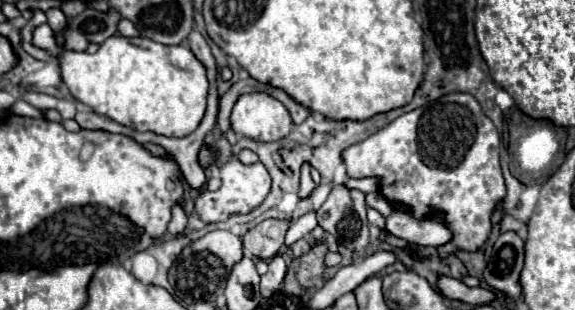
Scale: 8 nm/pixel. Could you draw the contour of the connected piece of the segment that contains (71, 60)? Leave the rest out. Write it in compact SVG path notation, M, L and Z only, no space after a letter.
M45 23L33 31L33 35L43 35L43 49L49 54L55 55L61 63L61 79L67 85L71 97L83 105L87 105L93 113L103 115L115 123L121 123L129 129L135 129L139 133L151 131L165 137L185 137L193 133L199 127L199 121L203 119L205 105L207 105L207 77L203 65L195 59L189 47L185 45L159 45L147 37L109 37L105 43L99 45L95 53L77 53L77 51L65 51L57 47L54 31Z

